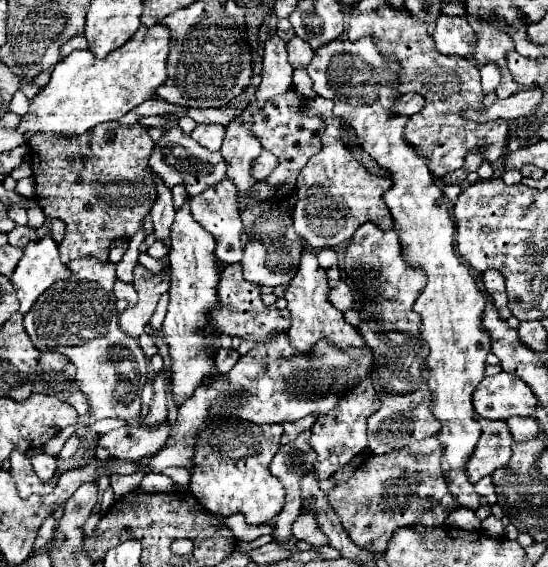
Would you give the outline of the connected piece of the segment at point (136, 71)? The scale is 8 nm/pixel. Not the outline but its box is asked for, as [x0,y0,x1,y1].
[19,24,169,135]

